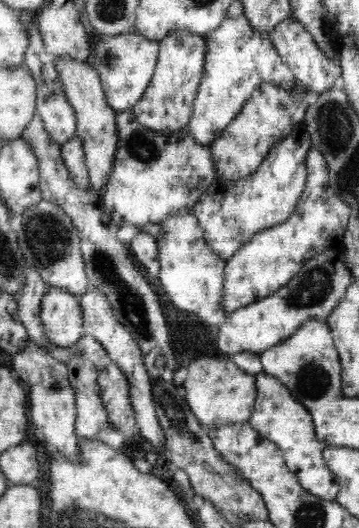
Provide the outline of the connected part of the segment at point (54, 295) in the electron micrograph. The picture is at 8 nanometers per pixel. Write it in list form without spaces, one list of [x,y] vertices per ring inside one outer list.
[[[47,286],[40,306],[45,338],[57,347],[70,347],[84,335],[79,298],[59,287]]]

